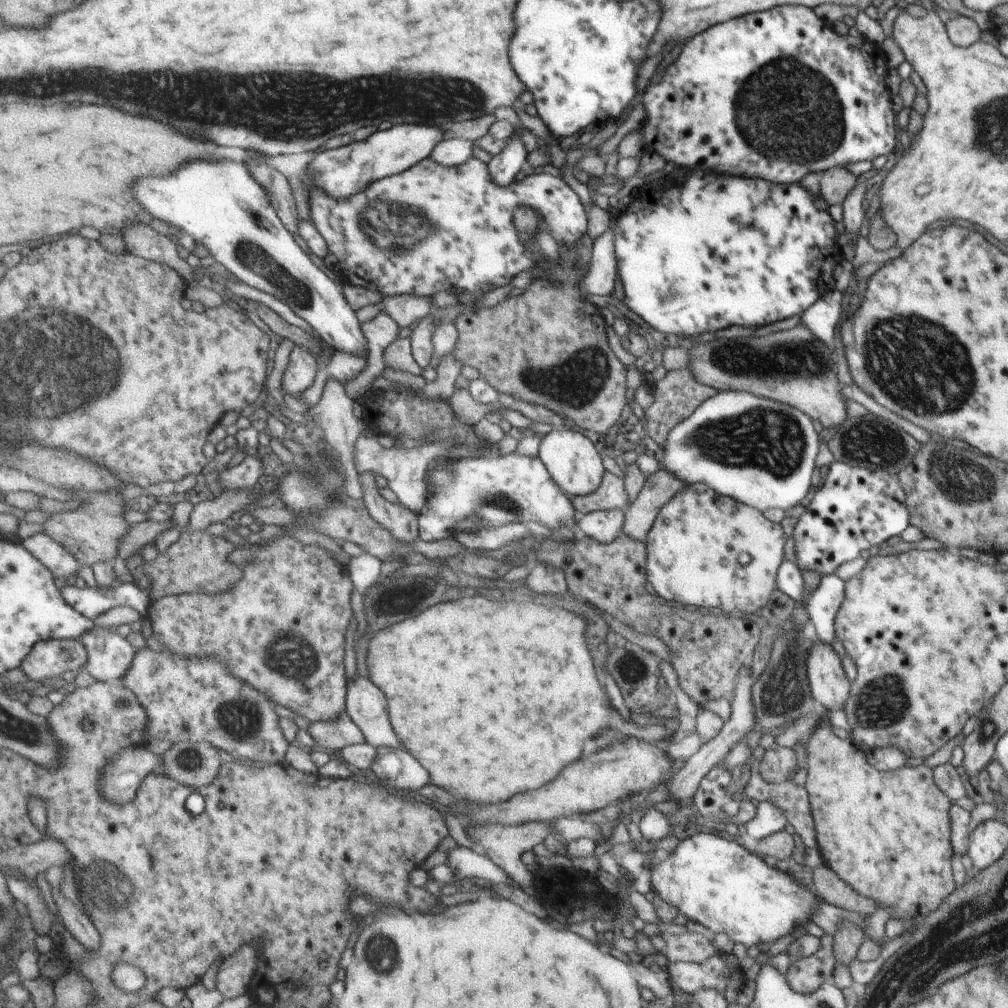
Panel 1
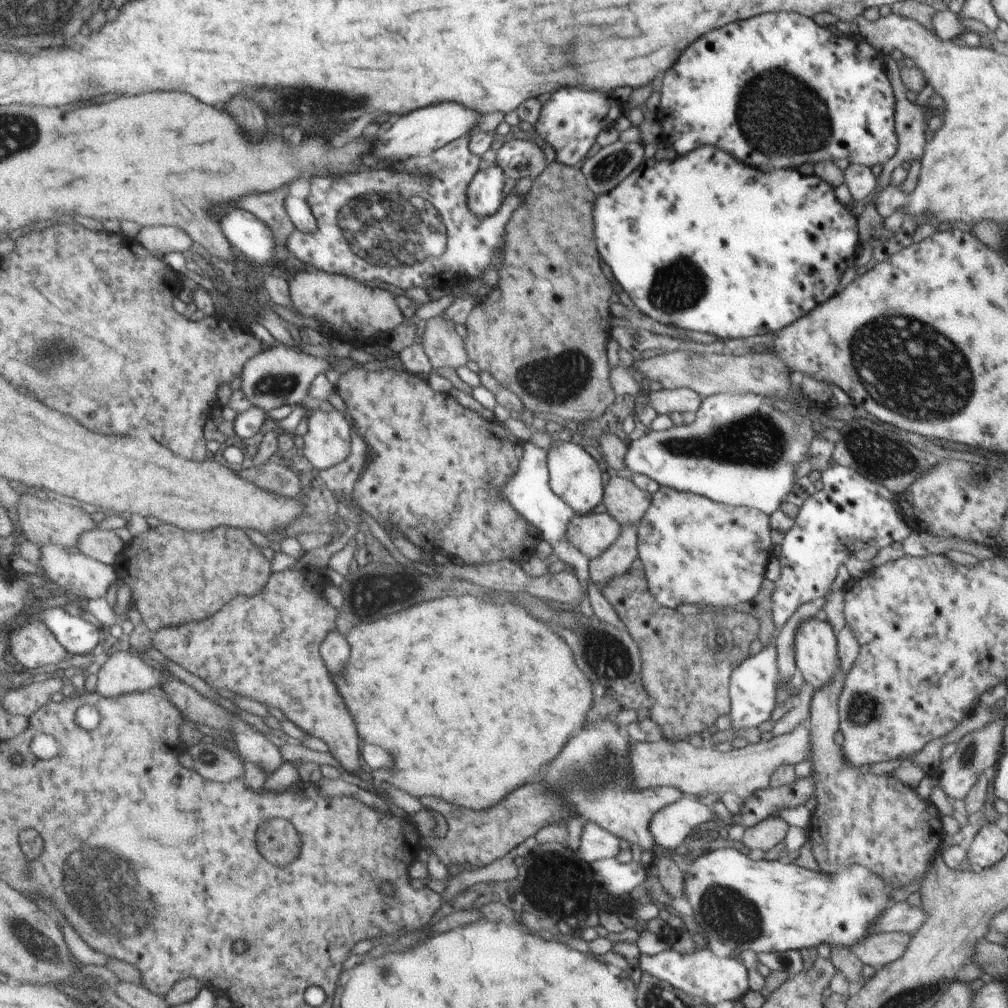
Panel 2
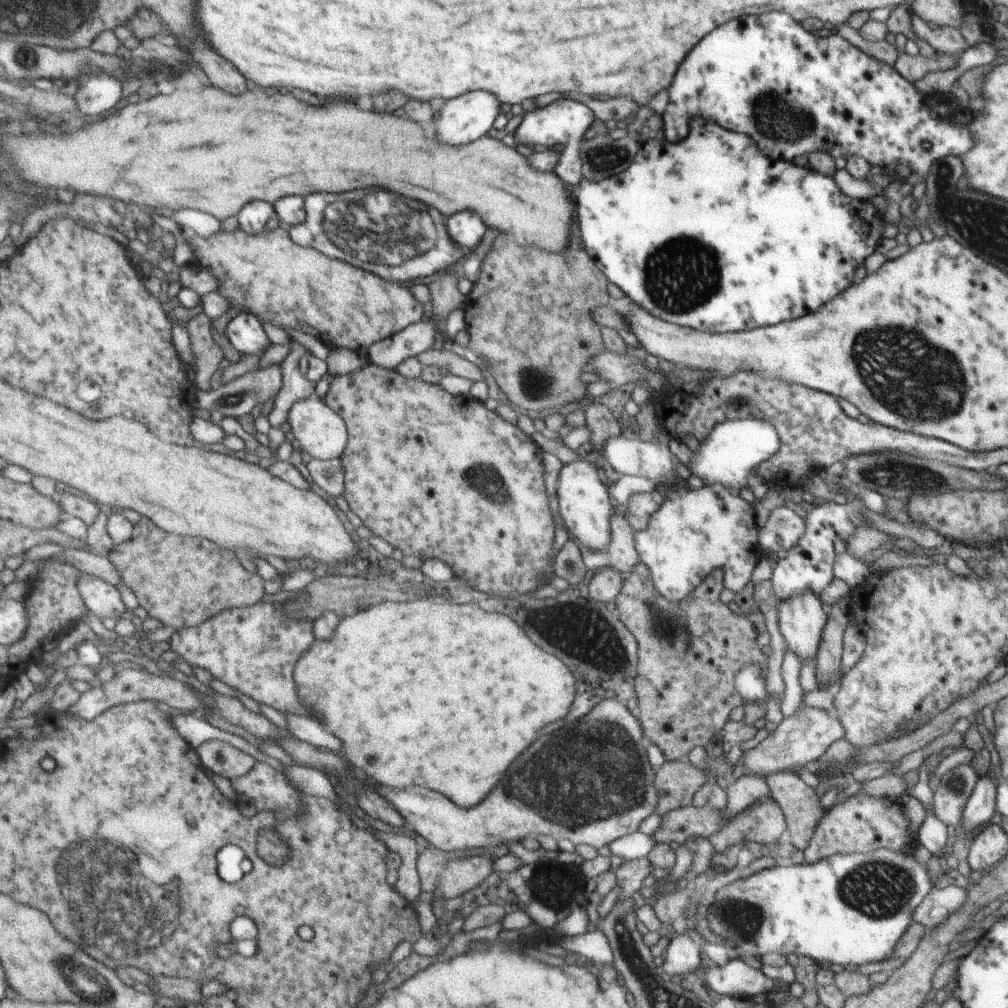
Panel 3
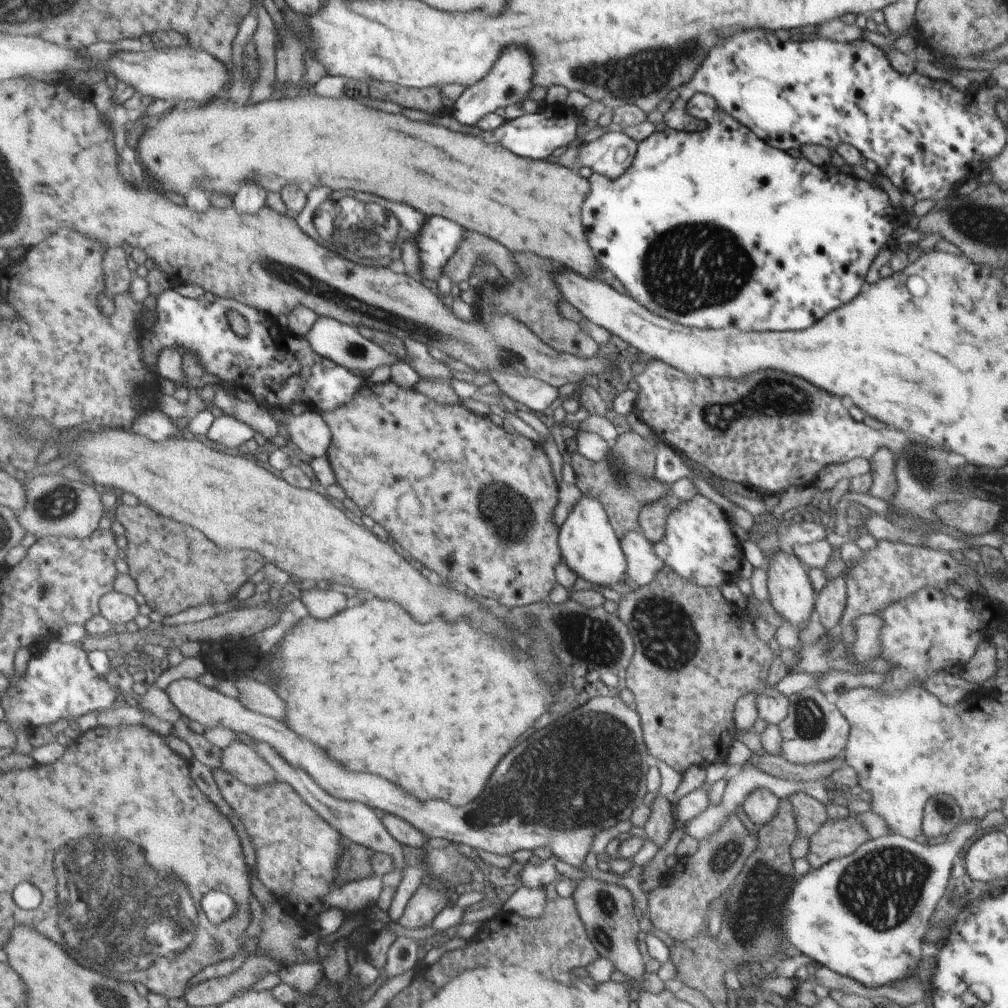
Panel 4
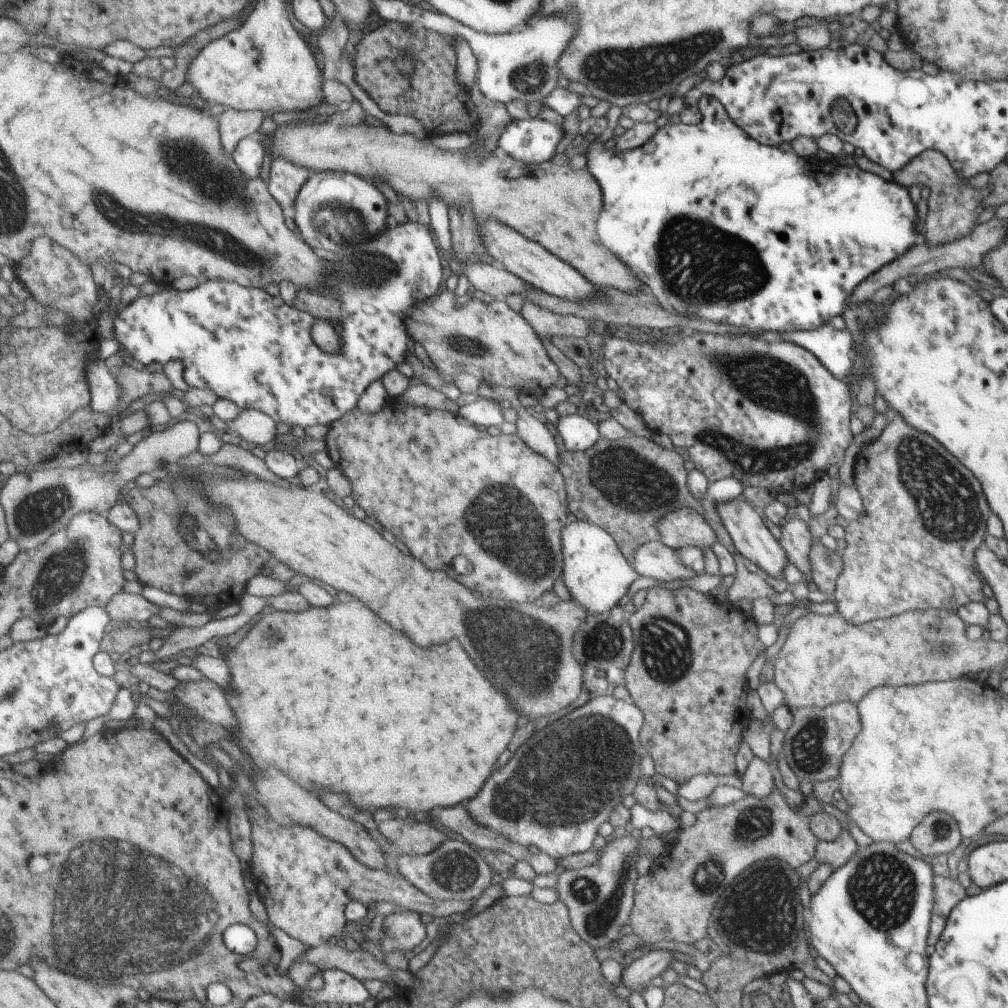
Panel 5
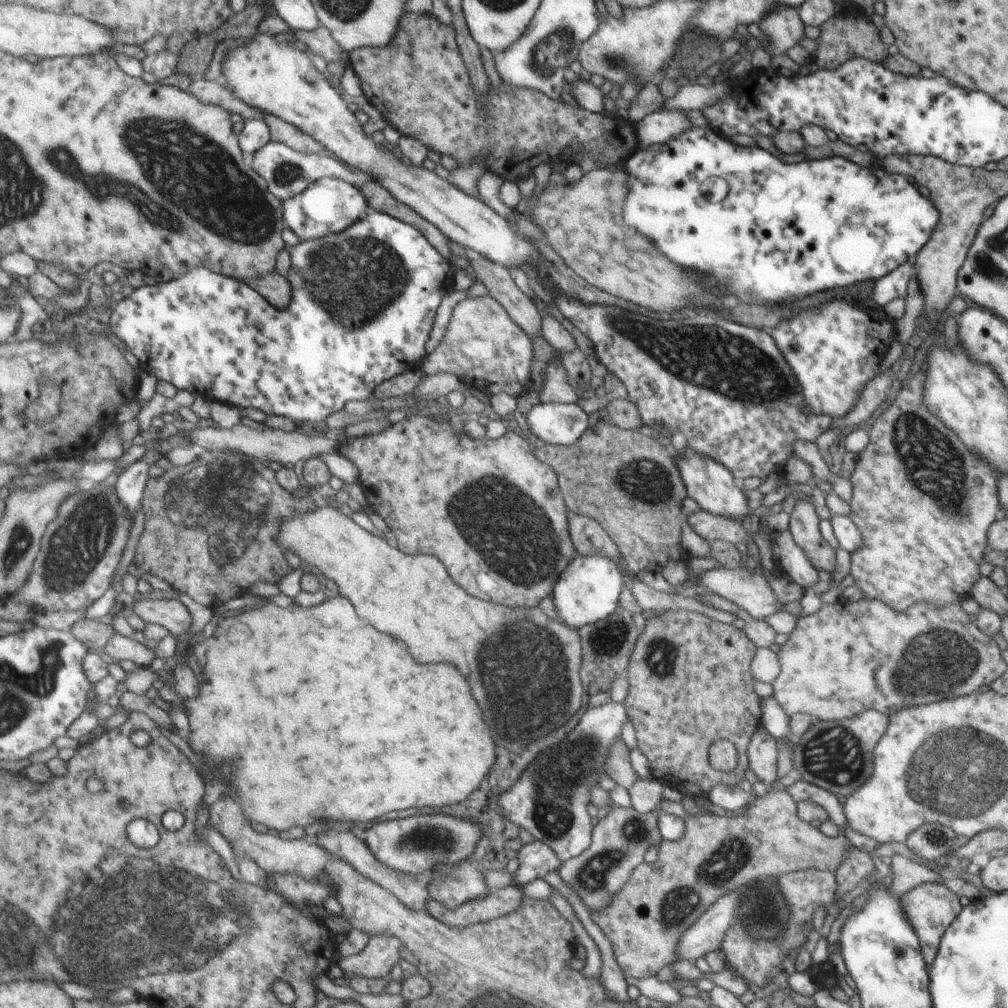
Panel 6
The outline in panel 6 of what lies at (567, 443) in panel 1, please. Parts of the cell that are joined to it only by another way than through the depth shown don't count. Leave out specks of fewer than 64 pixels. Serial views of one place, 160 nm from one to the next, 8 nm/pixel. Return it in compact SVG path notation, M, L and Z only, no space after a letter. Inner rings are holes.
M576 554L575 560L570 562L562 572L562 578L552 591L552 603L557 618L570 629L580 629L587 625L606 619L617 608L617 598L621 592L621 574L617 572L615 563L607 557L592 555L584 557Z

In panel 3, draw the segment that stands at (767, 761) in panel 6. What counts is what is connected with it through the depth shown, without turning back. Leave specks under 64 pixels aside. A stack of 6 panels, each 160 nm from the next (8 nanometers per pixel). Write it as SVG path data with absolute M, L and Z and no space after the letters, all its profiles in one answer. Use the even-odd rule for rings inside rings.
M771 796L760 801L755 801L740 813L731 817L726 825L712 837L706 838L714 845L715 852L721 850L722 844L742 843L744 840L753 840L760 842L766 848L772 847L779 839L785 838L786 821L782 815L781 809Z

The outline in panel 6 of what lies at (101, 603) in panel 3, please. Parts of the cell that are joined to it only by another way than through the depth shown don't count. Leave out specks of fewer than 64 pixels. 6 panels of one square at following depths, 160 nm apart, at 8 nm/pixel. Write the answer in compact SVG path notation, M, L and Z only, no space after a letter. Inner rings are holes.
M179 598L139 600L134 604L134 612L146 623L164 626L173 637L187 634L193 624L189 608Z

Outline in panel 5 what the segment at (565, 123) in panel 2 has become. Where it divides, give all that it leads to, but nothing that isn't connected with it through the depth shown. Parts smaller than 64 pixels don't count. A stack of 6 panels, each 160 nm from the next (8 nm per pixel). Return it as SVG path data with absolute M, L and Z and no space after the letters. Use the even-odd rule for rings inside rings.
M531 117L529 120L511 120L497 139L497 147L516 161L538 165L553 156L559 138L561 130L557 126Z

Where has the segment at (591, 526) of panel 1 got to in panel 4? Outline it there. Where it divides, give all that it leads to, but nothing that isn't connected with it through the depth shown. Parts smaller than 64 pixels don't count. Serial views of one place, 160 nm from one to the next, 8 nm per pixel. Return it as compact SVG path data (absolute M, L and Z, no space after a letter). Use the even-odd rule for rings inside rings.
M629 531L623 534L622 549L627 553L627 578L632 586L644 587L655 581L655 574L664 567L664 562L655 554L653 543L639 533Z

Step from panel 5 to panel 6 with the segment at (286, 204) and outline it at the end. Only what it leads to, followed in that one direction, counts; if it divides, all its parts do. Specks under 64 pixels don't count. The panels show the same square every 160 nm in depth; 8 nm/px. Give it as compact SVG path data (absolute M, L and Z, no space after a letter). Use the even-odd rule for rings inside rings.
M272 138L265 146L253 149L249 160L257 174L265 179L270 194L275 195L282 202L301 194L311 183L325 177L338 178L358 187L363 186L370 179L367 173L354 169L330 153L302 153Z

